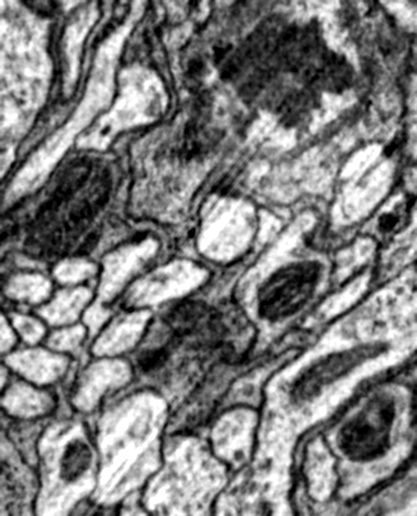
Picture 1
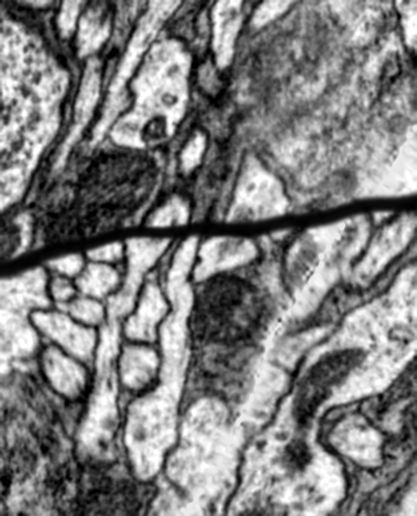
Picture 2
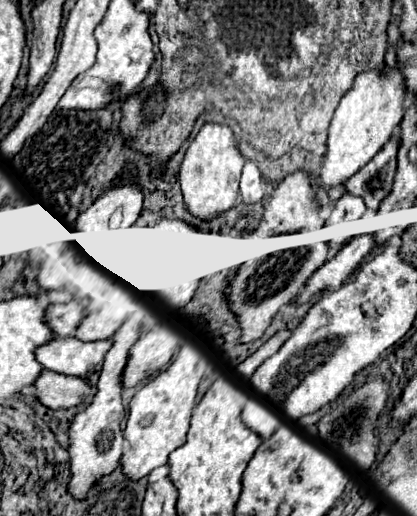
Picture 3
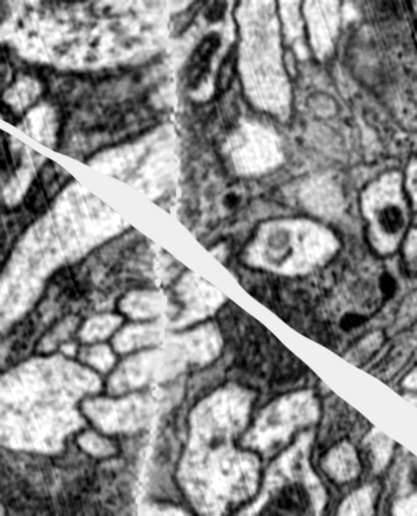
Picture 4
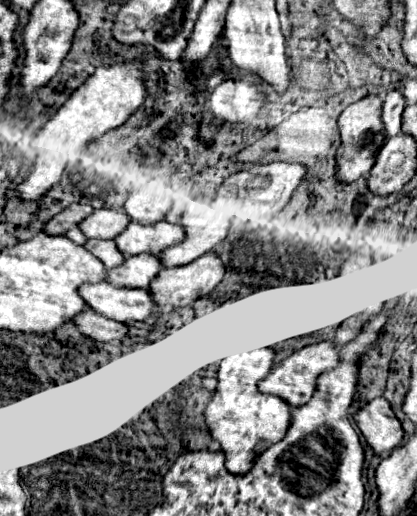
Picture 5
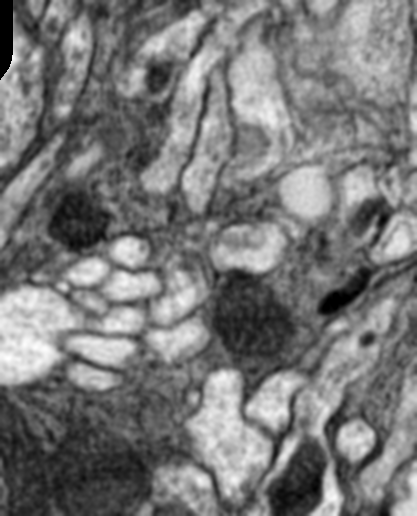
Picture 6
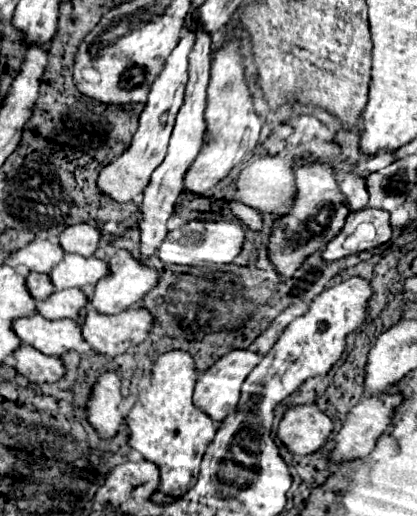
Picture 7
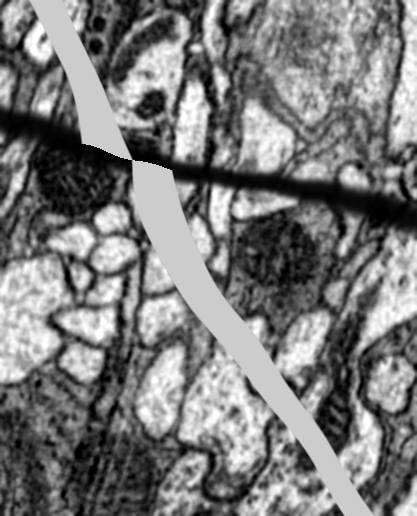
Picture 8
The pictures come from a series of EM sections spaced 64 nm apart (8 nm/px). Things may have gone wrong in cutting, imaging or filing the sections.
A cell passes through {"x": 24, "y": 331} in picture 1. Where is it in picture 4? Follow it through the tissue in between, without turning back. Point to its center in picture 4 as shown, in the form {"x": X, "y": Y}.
{"x": 101, "y": 357}

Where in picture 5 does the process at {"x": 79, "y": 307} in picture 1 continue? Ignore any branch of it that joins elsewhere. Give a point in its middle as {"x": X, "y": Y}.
{"x": 139, "y": 239}

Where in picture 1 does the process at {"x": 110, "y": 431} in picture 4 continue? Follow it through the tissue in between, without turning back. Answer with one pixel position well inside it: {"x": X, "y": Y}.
{"x": 41, "y": 368}

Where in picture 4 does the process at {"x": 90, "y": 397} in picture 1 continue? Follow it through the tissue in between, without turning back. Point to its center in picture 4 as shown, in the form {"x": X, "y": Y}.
{"x": 200, "y": 347}

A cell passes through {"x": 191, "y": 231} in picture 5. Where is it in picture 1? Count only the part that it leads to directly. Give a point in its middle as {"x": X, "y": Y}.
{"x": 126, "y": 329}

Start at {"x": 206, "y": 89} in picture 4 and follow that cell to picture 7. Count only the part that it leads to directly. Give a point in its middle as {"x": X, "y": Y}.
{"x": 123, "y": 57}

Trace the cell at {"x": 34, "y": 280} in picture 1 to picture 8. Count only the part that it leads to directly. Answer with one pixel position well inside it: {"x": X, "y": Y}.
{"x": 78, "y": 240}

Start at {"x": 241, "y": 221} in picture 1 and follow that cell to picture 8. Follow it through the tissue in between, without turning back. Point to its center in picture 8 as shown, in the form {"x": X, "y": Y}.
{"x": 267, "y": 143}

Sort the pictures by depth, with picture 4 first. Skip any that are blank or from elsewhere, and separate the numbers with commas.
4, 5, 6, 7, 8, 2, 3, 1

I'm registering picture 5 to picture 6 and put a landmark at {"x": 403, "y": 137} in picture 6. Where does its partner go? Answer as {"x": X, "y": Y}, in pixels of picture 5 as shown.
{"x": 395, "y": 77}

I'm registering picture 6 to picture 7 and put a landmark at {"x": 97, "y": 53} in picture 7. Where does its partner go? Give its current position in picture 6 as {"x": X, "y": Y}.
{"x": 125, "y": 62}

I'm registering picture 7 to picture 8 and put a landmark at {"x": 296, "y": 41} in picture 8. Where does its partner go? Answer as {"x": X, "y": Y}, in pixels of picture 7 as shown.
{"x": 271, "y": 40}

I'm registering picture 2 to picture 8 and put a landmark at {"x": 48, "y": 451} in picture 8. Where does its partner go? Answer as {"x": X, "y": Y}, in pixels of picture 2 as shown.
{"x": 46, "y": 465}

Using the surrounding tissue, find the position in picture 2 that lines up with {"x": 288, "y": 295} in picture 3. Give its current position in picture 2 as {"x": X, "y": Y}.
{"x": 324, "y": 289}

